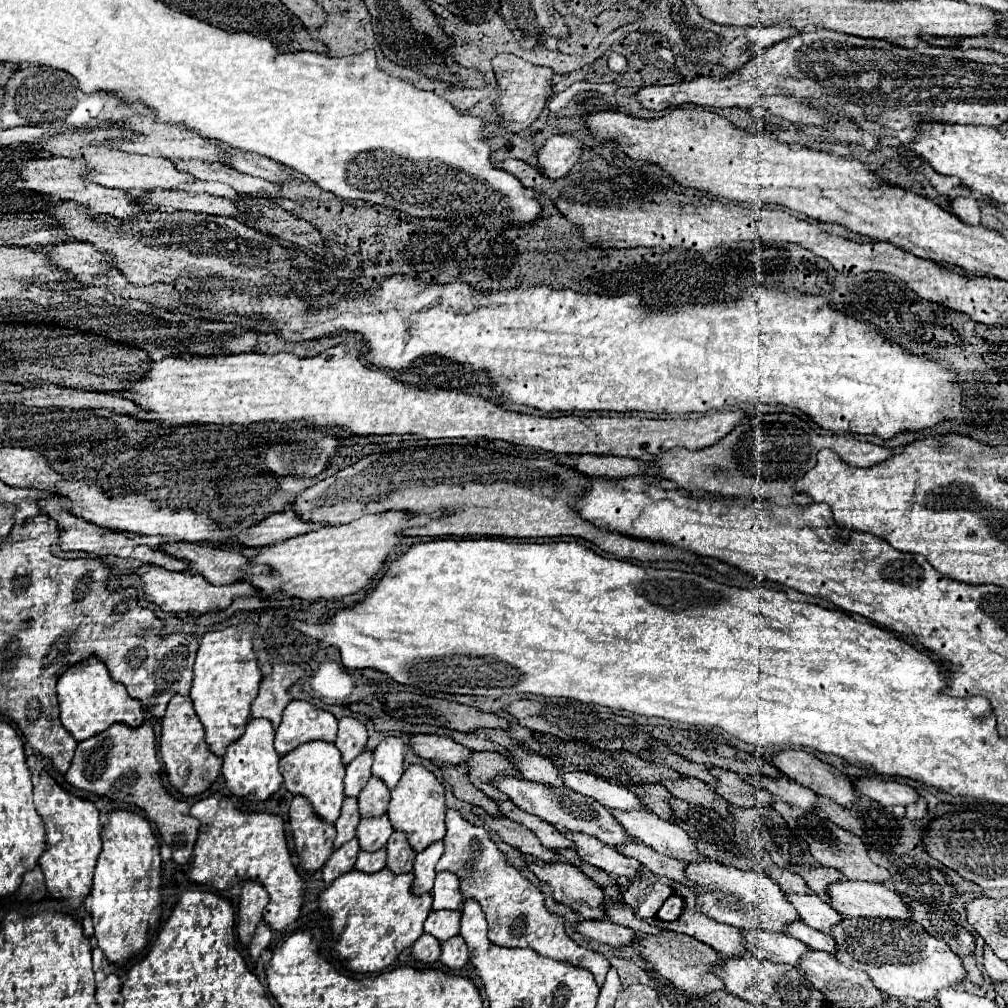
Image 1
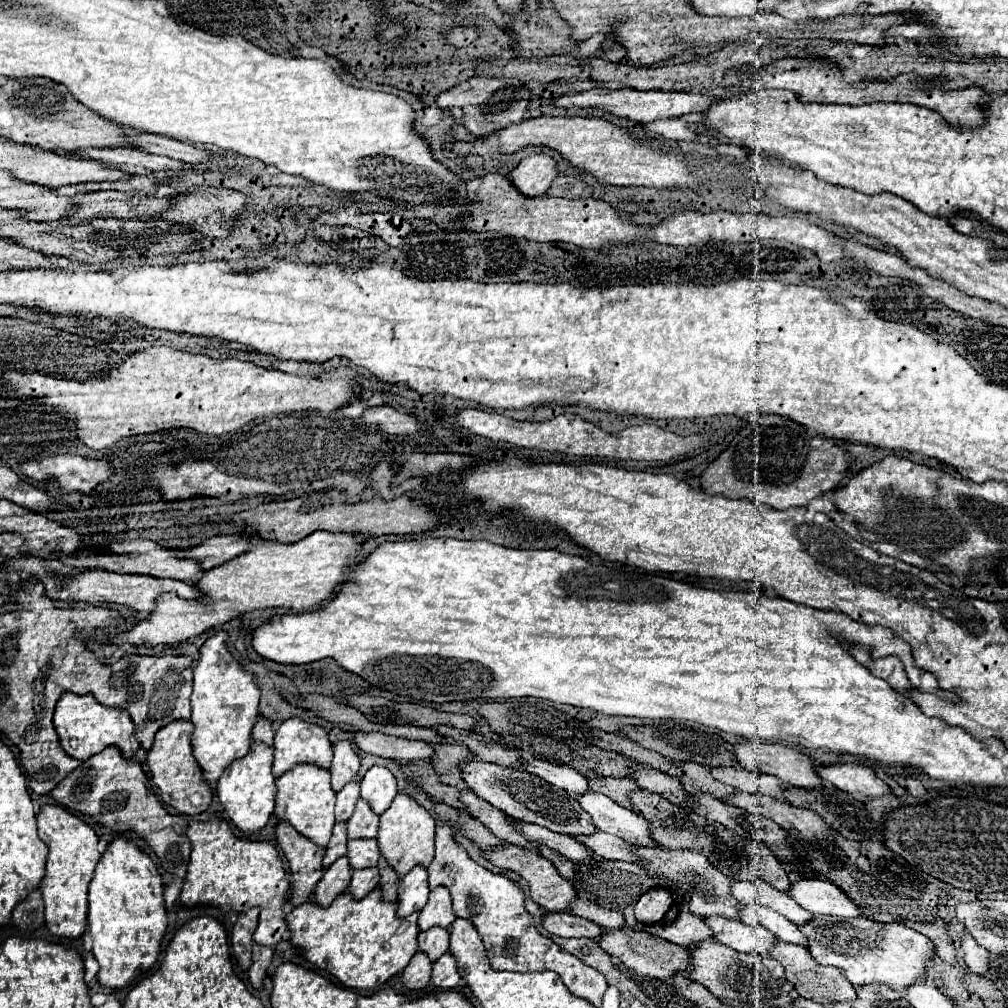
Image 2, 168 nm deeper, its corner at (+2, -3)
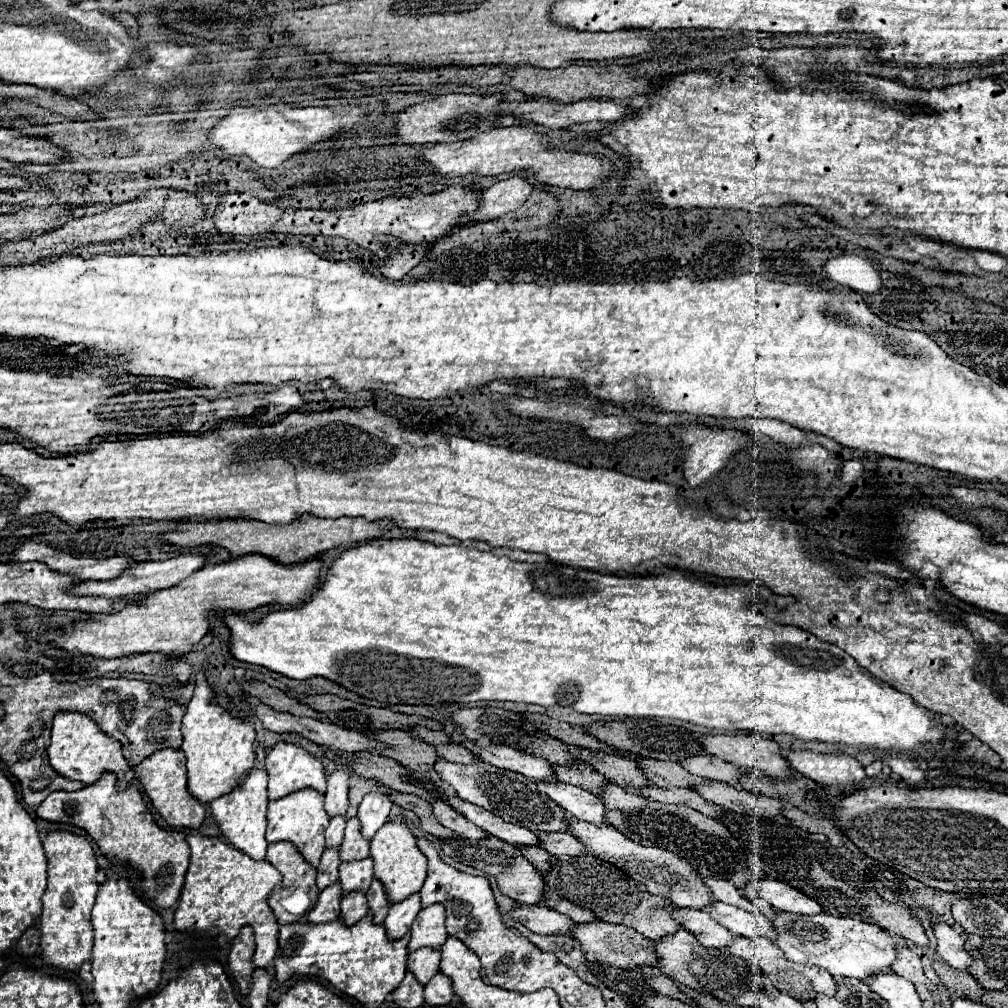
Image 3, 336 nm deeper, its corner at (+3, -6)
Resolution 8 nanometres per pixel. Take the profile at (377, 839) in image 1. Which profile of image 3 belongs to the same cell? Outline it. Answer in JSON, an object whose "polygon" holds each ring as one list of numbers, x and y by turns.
{"polygon":[[372,858,368,860,354,860,354,862,342,862,340,864,340,886,342,894,352,892,366,892,370,888,370,882,374,878,372,872]]}

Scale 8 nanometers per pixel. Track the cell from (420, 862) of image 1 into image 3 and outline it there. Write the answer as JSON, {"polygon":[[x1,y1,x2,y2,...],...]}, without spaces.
{"polygon":[[412,894,408,900,402,900,400,904,390,906,390,912,384,920,388,940,400,940,410,930,418,912,420,912,420,896,418,894]]}

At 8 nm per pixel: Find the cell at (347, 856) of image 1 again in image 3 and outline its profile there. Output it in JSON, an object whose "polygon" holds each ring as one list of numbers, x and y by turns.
{"polygon":[[332,884,326,890,320,892,316,906,312,908,312,912,306,914,306,920,312,924,322,924,322,922,330,922,336,920,340,916,340,898,342,898,342,888,340,884]]}

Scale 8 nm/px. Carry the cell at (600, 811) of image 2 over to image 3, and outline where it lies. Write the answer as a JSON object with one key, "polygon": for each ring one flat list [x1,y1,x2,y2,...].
{"polygon":[[544,780,536,782,538,790,546,794,550,800,554,800,560,808,564,808,570,816,578,820,588,820,594,824,604,824,604,804,600,804,600,798,586,792,584,788,564,784,558,780]]}

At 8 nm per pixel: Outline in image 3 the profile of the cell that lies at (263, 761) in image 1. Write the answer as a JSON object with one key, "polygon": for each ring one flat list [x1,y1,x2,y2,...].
{"polygon":[[254,768,242,782,240,786,226,794,216,798,210,808,212,808,212,816,216,818,216,824,220,826,220,832,230,840,230,844,234,848,238,848,240,852,248,854,252,860,264,860,266,854,266,810,268,810,268,798,266,798,266,782,268,782,268,774,266,770,258,770]]}

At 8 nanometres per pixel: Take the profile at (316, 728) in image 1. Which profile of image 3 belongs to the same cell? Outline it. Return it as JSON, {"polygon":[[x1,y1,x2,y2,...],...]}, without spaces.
{"polygon":[[278,742,266,754,268,772,268,800,278,800,290,792,312,788,320,794,326,792,326,776,322,762,310,756,296,744]]}

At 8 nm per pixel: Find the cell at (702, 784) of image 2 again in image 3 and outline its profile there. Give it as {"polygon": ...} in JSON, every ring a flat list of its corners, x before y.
{"polygon":[[636,758,636,766,646,774,648,782,660,788,680,788,680,786,696,786,704,780,684,770,678,762,664,762,652,758]]}

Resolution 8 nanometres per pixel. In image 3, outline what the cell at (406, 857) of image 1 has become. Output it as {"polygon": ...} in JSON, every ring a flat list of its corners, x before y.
{"polygon":[[374,880,370,884,370,890,366,892,368,908,370,908,370,914,372,914,374,924,382,924,384,918,386,918,386,914,388,914,388,908,390,908,390,904,388,904,388,900,386,900,386,896,384,896,382,890,384,890,382,884,378,880]]}

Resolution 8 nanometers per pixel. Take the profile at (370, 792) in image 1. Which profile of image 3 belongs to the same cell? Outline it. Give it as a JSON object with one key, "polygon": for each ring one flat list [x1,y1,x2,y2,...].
{"polygon":[[350,818,346,822,344,842,340,846,340,860,352,862,352,860,364,860,370,856,370,844,360,836,360,822,356,818]]}

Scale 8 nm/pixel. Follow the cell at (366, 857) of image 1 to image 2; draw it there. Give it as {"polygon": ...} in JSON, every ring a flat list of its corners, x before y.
{"polygon":[[365,867,365,869,353,869,353,879,349,885,349,893,355,899,361,899,367,895,375,885,379,883,379,869,377,867]]}

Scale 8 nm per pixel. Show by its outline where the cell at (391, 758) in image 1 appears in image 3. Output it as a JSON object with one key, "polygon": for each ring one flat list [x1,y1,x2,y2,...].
{"polygon":[[378,788,364,796,358,808,358,820,360,820,360,832,366,840,372,840,374,834,380,830,380,826,388,822,390,808,392,808,392,802]]}

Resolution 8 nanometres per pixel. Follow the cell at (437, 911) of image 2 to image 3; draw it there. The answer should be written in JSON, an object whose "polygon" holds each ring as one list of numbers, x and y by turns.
{"polygon":[[432,904,428,908,422,908,422,912,416,916,412,932,410,932,410,944,408,950,418,948,434,948,438,950,446,942,448,934,444,928,444,906]]}

